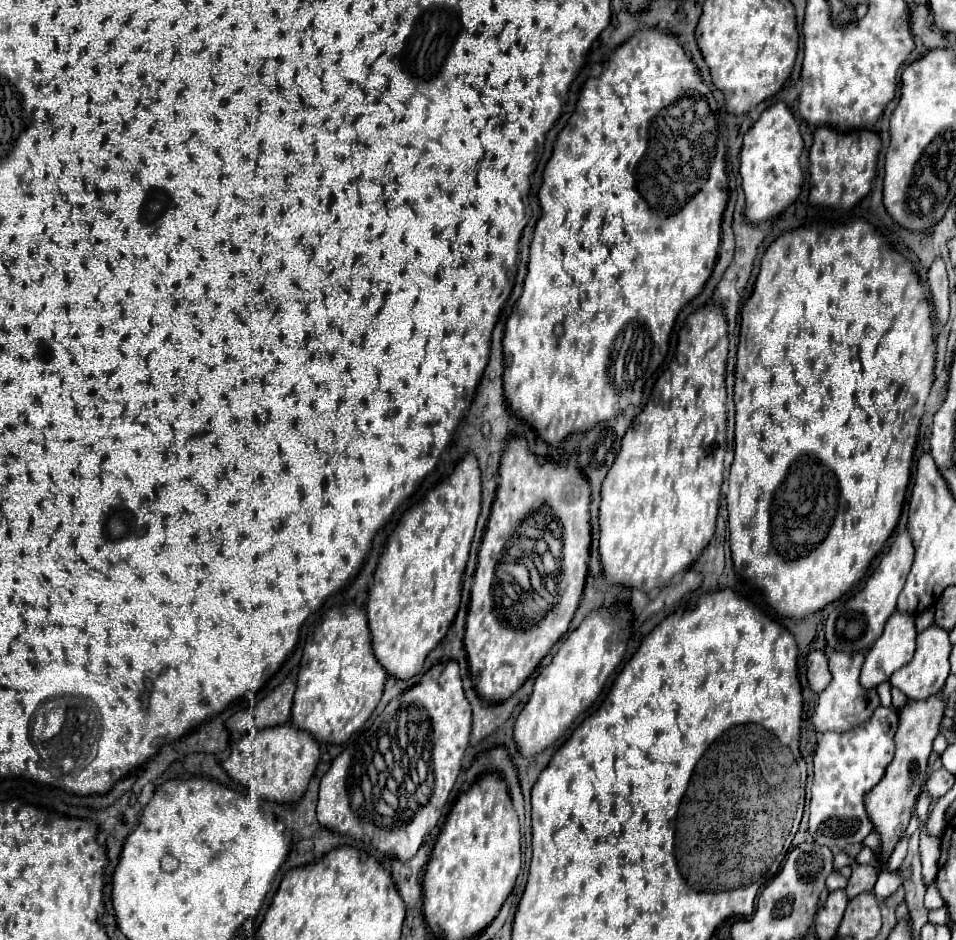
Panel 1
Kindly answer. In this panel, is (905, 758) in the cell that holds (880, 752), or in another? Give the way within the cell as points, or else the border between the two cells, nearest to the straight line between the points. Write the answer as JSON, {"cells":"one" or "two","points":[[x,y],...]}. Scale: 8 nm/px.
{"cells":"two","points":[[873,829],[873,824],[870,822],[864,806],[864,796],[882,780],[888,766],[894,759],[894,736],[899,726],[899,712]]}

